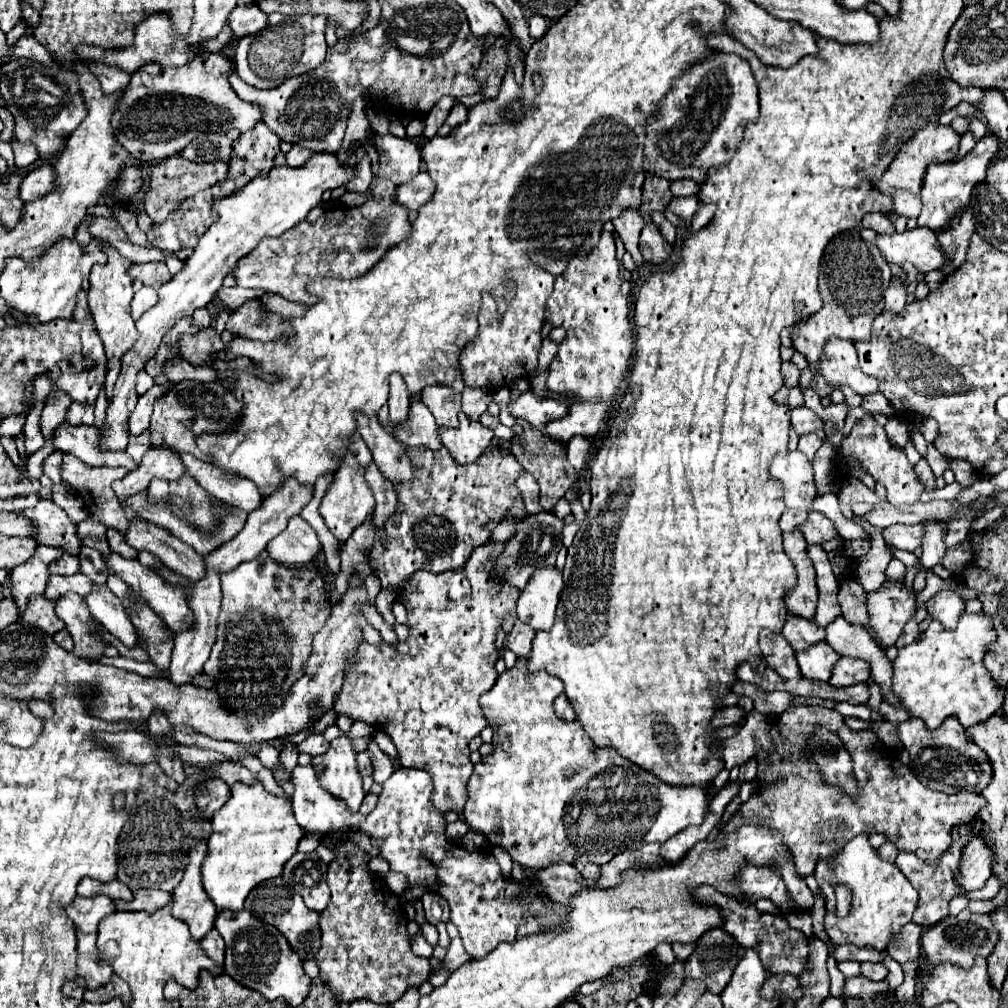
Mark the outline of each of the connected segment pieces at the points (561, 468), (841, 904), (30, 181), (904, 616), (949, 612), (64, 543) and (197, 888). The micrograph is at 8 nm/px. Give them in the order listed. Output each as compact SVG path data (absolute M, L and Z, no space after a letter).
M525 428L521 432L515 434L515 438L511 438L511 452L517 458L517 462L529 472L533 474L533 478L537 480L539 488L541 488L541 506L549 512L559 498L565 496L565 492L573 486L573 482L577 480L577 472L575 468L569 464L567 454L563 450L563 446L555 444L553 440L549 440L547 436L543 436L543 432L539 432L537 428Z
M833 884L835 896L837 896L837 916L847 916L849 914L849 904L851 904L851 892L843 884Z
M43 164L43 166L35 168L21 182L21 188L19 188L21 200L23 202L39 200L41 196L45 196L47 192L53 190L53 180L55 180L55 174L53 174L53 168L51 166Z
M887 580L879 590L867 594L867 608L873 640L881 648L889 648L901 636L905 622L915 616L915 594L903 582Z
M943 590L935 594L931 600L927 600L927 614L941 622L945 628L955 628L959 622L959 616L965 610L965 600L957 596L953 590Z
M39 500L35 508L21 512L35 526L35 540L45 546L57 546L79 556L81 538L77 534L77 524L51 500Z
M199 840L189 850L189 864L185 868L183 880L173 892L175 902L171 906L173 916L189 926L195 940L201 940L213 928L213 920L217 918L217 908L209 904L209 896L205 896L205 888L201 888L201 864L205 860L205 844L207 840Z

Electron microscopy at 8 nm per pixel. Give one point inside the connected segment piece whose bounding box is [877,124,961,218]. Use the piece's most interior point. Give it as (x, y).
(902, 181)

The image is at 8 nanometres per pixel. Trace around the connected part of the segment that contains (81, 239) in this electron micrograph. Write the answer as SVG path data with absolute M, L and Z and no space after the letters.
M87 216L87 218L81 222L81 226L77 228L75 238L77 238L77 242L79 242L81 246L87 246L87 244L89 244L89 240L91 240L91 234L89 234L89 230L87 230L89 222L91 222L91 216Z

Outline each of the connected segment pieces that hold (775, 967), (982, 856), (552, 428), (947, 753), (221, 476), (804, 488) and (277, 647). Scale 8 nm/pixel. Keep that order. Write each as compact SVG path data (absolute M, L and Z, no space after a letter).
M701 886L697 888L697 896L705 898L705 900L715 900L713 904L721 906L725 912L725 922L723 928L733 934L737 938L739 944L743 944L745 948L757 948L761 962L765 964L765 968L771 974L791 974L795 978L799 978L807 968L807 956L809 956L809 946L807 946L807 938L803 932L793 930L785 918L775 916L771 912L759 912L755 906L743 906L737 900L731 900L723 894L719 894L717 890L713 890L711 886Z
M973 836L973 840L969 840L969 844L965 844L963 848L957 886L961 886L967 892L979 890L989 880L989 874L991 874L991 850L981 838Z
M573 404L567 418L547 424L547 436L569 442L573 436L593 438L607 416L605 404Z
M913 716L905 722L899 724L899 738L905 749L909 750L911 756L911 770L913 774L931 790L941 790L947 794L957 794L957 792L979 792L987 788L991 780L991 764L989 758L973 740L969 740L967 730L959 724L955 716L949 716L945 724L937 730L925 728L921 720L915 720Z
M179 454L179 458L189 476L193 476L197 484L201 484L201 488L205 488L205 492L209 492L213 498L243 508L245 512L253 512L253 508L263 504L263 496L257 492L257 486L251 480L243 480L243 476L229 476L229 472L211 468L213 464L191 454Z
M789 452L785 458L775 458L771 474L783 484L787 508L811 510L811 502L817 498L817 486L813 480L811 462L801 452Z
M263 552L251 562L241 562L239 568L233 568L233 572L223 572L221 592L223 600L217 624L217 642L211 650L211 658L205 664L205 674L219 678L215 690L223 696L225 704L231 710L239 714L271 712L283 704L293 682L303 676L303 668L313 652L313 636L329 618L331 604L325 582L315 570L309 570L307 566L287 568L283 564L277 564L267 552Z

